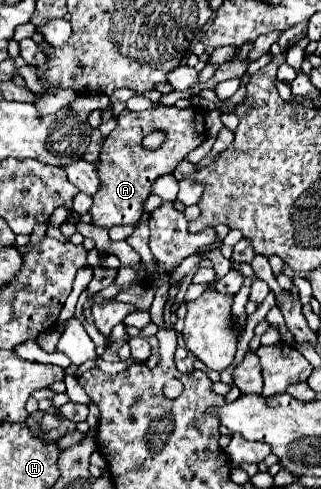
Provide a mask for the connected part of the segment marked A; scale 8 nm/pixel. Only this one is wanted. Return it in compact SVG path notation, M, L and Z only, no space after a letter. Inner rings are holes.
M163 107L141 112L124 109L117 117L117 127L105 137L101 147L101 159L97 163L101 187L95 193L95 201L89 211L93 215L93 223L105 229L111 229L113 225L137 223L143 215L143 203L151 193L153 181L165 173L173 173L177 163L197 149L205 139L205 115L199 107ZM151 131L165 131L165 141L155 151L147 151L141 145L143 135L149 135Z

